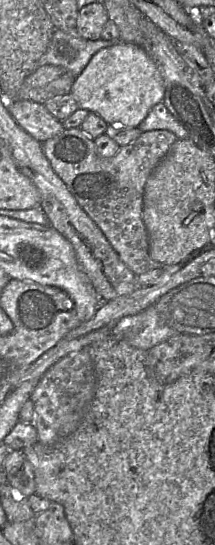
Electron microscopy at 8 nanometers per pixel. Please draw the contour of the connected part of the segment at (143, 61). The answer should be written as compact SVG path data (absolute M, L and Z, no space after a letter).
M118 41L91 58L71 94L80 109L96 113L108 124L138 127L156 104L164 102L165 88L156 63L143 48Z

